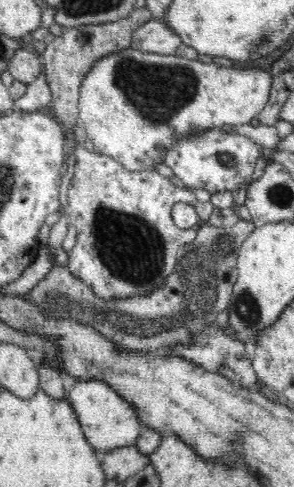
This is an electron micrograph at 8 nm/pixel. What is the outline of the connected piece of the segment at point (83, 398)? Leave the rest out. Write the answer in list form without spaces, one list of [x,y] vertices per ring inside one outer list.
[[[91,378],[89,381],[75,382],[67,397],[82,425],[85,438],[101,456],[112,449],[135,444],[142,430],[147,429],[137,416],[135,408],[131,406],[131,402],[127,403],[117,391],[113,391],[113,388],[105,385],[103,381]]]

